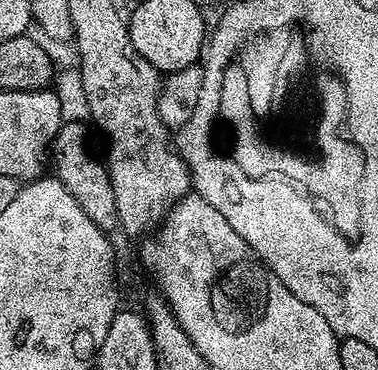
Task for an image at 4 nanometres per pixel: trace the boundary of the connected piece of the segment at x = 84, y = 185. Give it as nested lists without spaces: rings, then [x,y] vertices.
[[[64,122],[56,138],[52,142],[50,151],[51,165],[56,165],[55,177],[59,178],[62,184],[74,196],[74,200],[82,206],[82,212],[90,216],[90,220],[105,232],[112,232],[117,229],[118,208],[114,200],[114,188],[112,181],[108,178],[108,167],[103,161],[100,162],[92,155],[88,147],[88,130],[84,122]]]

